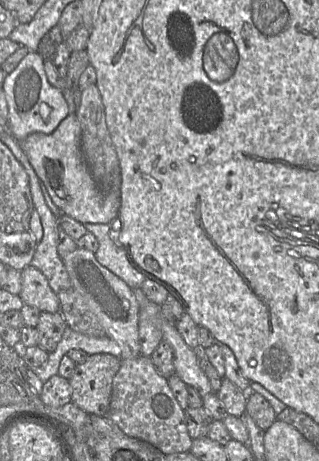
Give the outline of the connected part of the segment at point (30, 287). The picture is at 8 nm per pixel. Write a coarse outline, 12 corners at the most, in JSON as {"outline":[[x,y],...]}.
{"outline":[[37,268],[21,270],[19,294],[40,312],[60,312],[58,294]]}

